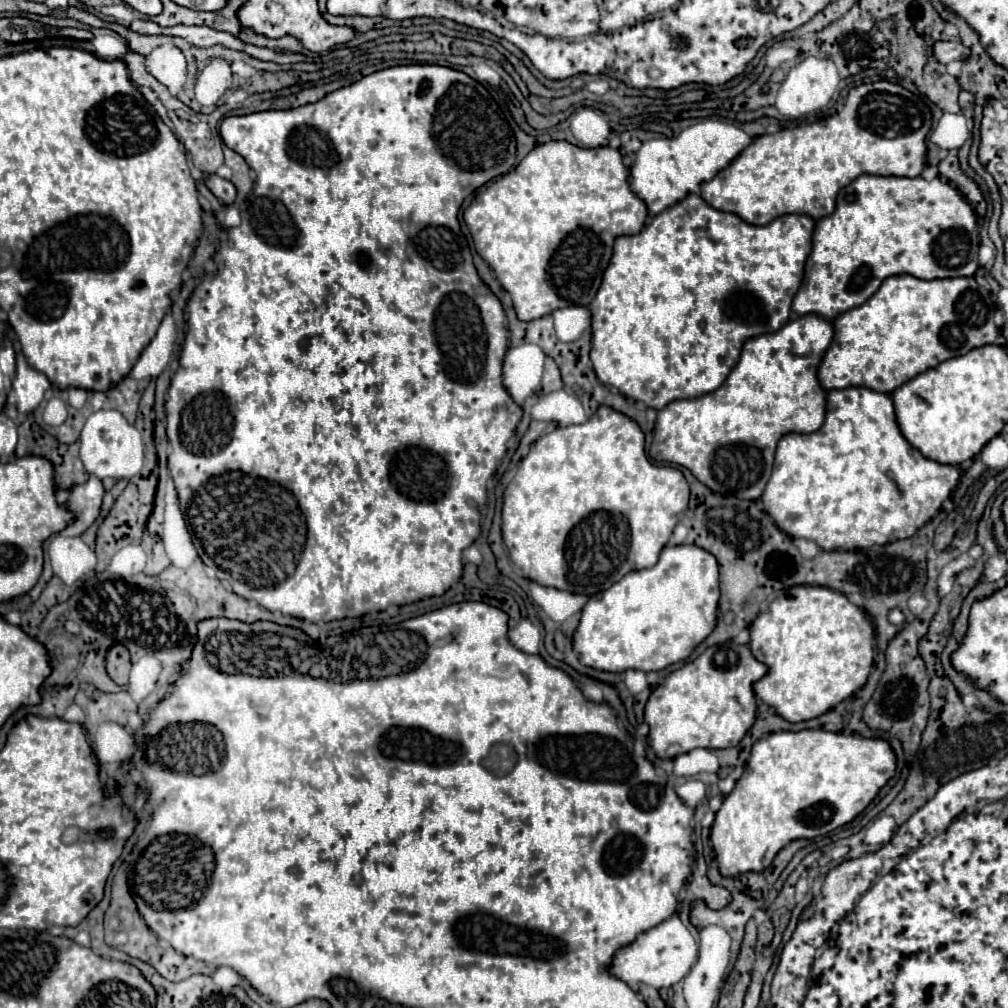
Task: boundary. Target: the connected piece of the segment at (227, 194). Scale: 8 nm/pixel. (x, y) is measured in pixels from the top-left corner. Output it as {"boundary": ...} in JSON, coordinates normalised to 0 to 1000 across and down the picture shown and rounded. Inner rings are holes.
{"boundary":[[[207,173],[205,177],[203,177],[203,183],[205,183],[205,187],[221,200],[221,202],[231,202],[231,198],[233,198],[233,185],[227,181],[227,179],[223,179],[223,177],[217,177],[215,173]]]}

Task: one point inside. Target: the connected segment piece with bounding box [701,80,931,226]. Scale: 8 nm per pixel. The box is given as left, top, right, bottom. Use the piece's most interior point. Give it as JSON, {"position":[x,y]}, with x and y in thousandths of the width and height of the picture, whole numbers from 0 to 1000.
{"position":[874,129]}

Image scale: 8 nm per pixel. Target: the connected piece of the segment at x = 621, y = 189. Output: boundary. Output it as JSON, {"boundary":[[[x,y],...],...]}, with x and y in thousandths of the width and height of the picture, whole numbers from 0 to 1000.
{"boundary":[[[543,141],[543,143],[531,145],[515,161],[515,165],[509,171],[505,171],[501,175],[495,175],[483,187],[479,187],[479,190],[475,188],[471,192],[469,200],[459,210],[459,218],[461,218],[461,222],[463,222],[465,230],[467,230],[471,248],[489,266],[489,270],[491,270],[493,278],[497,280],[497,284],[505,290],[505,294],[509,298],[509,304],[511,304],[511,310],[513,310],[513,315],[517,315],[519,319],[525,319],[525,317],[533,317],[533,315],[537,315],[541,312],[547,312],[553,306],[561,306],[561,304],[582,304],[582,302],[586,302],[586,298],[592,292],[592,286],[596,282],[598,270],[600,270],[600,266],[604,262],[610,234],[632,232],[638,226],[640,218],[642,218],[642,204],[640,204],[638,198],[634,198],[624,188],[622,175],[624,175],[624,169],[618,165],[618,157],[616,157],[614,149],[610,149],[610,147],[604,147],[604,145],[596,145],[596,147],[574,147],[574,145],[568,145],[564,141]]]}

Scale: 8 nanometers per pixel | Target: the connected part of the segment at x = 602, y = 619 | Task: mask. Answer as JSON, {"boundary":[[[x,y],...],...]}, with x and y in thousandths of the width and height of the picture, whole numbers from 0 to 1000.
{"boundary":[[[693,542],[658,544],[654,558],[646,563],[624,567],[604,585],[590,589],[576,605],[574,621],[568,629],[568,647],[574,657],[600,667],[620,667],[624,663],[636,667],[658,665],[664,659],[680,655],[691,639],[695,639],[709,623],[713,599],[713,562],[707,550]]]}

